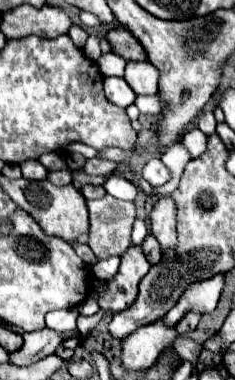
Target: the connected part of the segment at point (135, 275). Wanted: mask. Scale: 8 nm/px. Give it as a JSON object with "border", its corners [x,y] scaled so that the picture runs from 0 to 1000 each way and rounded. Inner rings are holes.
{"border":[[[553,650],[519,671],[519,692],[502,703],[502,718],[460,734],[460,750],[417,755],[391,750],[383,782],[426,803],[434,818],[502,824],[545,813],[579,782],[587,782],[587,745],[630,718],[638,692],[621,687],[596,650]]]}

